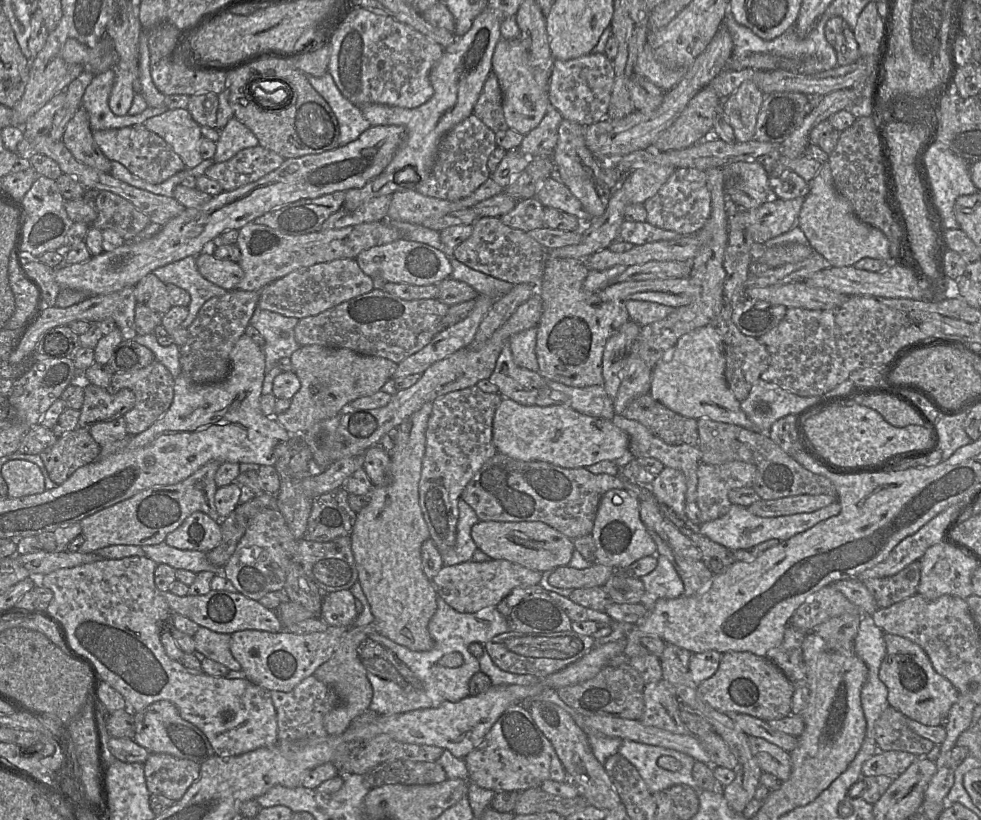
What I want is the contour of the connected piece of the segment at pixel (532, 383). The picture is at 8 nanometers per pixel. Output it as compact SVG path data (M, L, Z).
M509 341L505 343L489 379L499 388L499 394L503 398L512 399L522 405L541 407L561 405L572 408L587 416L608 420L612 420L616 415L614 400L608 395L603 385L583 388L567 386L547 379L538 372L519 367L513 360Z

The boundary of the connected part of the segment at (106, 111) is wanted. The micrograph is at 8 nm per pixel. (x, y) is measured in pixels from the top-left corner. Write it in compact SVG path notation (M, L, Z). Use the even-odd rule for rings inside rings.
M113 68L96 74L84 92L82 107L88 113L92 131L119 129L143 124L147 119L168 110L166 105L163 105L156 108L147 107L143 112L136 115L115 115L109 107L109 96L114 79L115 71Z

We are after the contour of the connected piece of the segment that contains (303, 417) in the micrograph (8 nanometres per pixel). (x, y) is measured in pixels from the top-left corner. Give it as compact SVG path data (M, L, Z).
M320 345L300 346L290 356L293 372L297 375L301 387L292 397L290 407L274 418L291 435L302 435L318 421L343 413L343 409L353 400L369 396L381 390L383 385L392 378L397 364L387 358L359 354L348 348L331 348Z

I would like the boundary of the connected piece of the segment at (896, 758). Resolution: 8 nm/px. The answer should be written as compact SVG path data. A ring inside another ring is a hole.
M880 751L867 760L862 766L863 776L885 775L896 778L918 757L903 751Z

